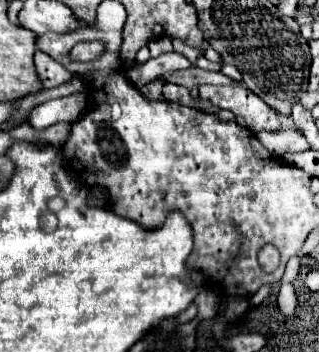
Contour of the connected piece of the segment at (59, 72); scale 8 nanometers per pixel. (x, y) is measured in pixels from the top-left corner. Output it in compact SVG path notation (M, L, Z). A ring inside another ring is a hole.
M41 52L35 54L35 66L37 66L37 74L45 88L67 84L73 78L73 74L65 66L55 62L53 58L47 58L47 54L41 54Z

